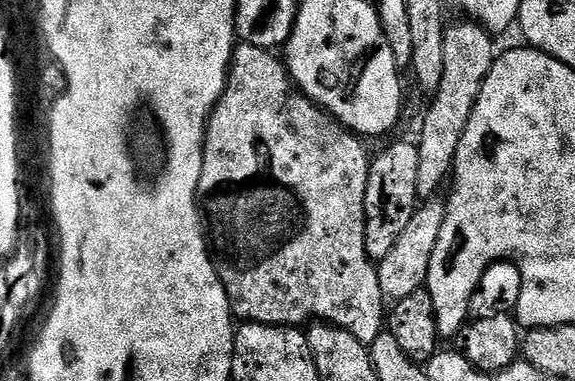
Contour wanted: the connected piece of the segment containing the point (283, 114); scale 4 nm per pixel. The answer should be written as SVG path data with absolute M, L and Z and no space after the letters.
M237 44L232 51L228 79L224 82L224 93L216 100L216 105L213 106L204 126L204 158L196 187L196 203L208 243L208 255L212 258L212 266L216 268L218 279L224 284L228 304L241 322L300 327L309 319L315 319L317 322L345 329L350 335L354 335L357 343L368 347L374 339L378 339L378 335L386 325L386 302L380 296L377 266L368 258L368 253L364 249L364 196L368 182L370 153L364 150L365 142L357 134L351 129L344 128L331 113L321 109L315 101L300 92L285 62L281 58L279 61L276 56L275 52L262 47Z

